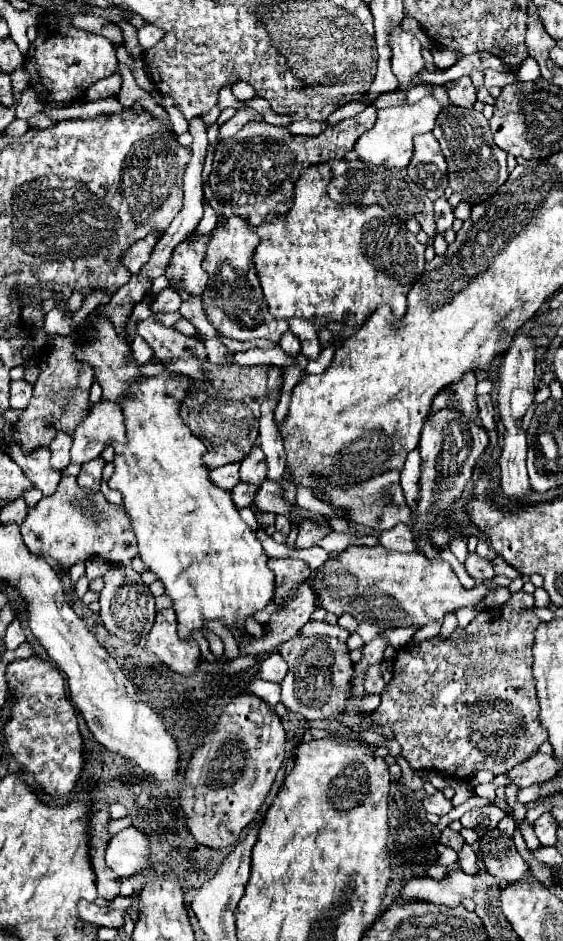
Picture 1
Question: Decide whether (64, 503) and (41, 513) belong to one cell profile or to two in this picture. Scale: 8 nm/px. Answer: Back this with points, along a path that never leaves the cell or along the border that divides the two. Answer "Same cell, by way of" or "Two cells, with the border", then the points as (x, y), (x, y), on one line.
Same cell, by way of (43, 507)

